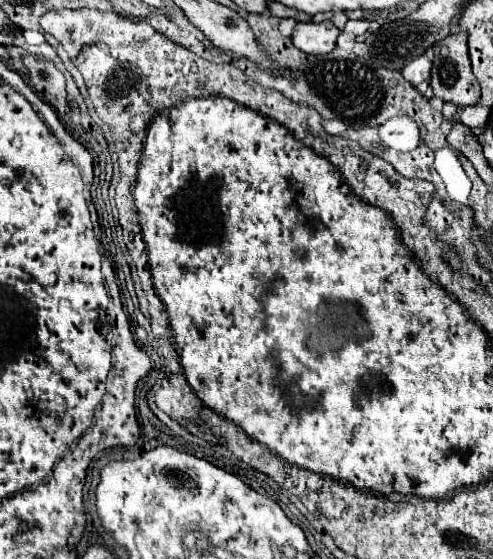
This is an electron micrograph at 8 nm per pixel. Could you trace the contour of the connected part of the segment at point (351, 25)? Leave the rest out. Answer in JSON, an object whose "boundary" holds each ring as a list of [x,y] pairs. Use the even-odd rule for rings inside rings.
{"boundary":[[[348,20],[342,32],[354,34],[354,36],[362,36],[362,34],[368,30],[368,24],[370,24],[368,20]]]}

